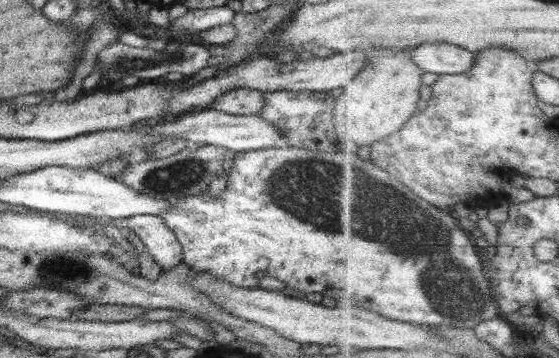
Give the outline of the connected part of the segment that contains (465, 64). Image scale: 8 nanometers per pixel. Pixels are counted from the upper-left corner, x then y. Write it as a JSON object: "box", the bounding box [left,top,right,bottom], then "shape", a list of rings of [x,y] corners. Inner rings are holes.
{"box":[408,42,476,76],"shape":[[[448,42],[425,43],[408,52],[426,72],[440,76],[466,73],[476,65],[476,54],[472,50]]]}

